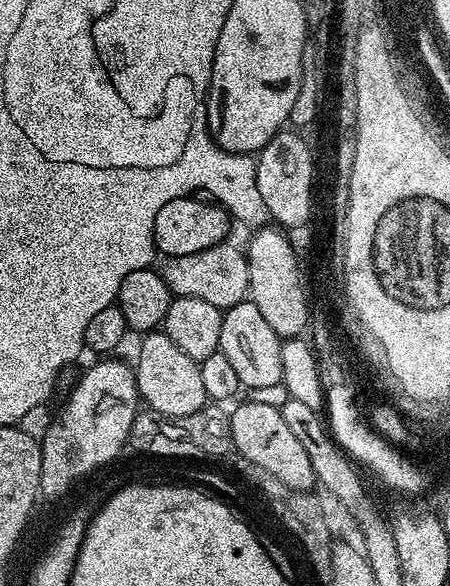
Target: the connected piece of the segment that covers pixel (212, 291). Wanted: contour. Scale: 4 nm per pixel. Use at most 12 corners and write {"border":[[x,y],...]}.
{"border":[[230,243],[165,257],[174,297],[227,310],[246,300],[249,258]]}

